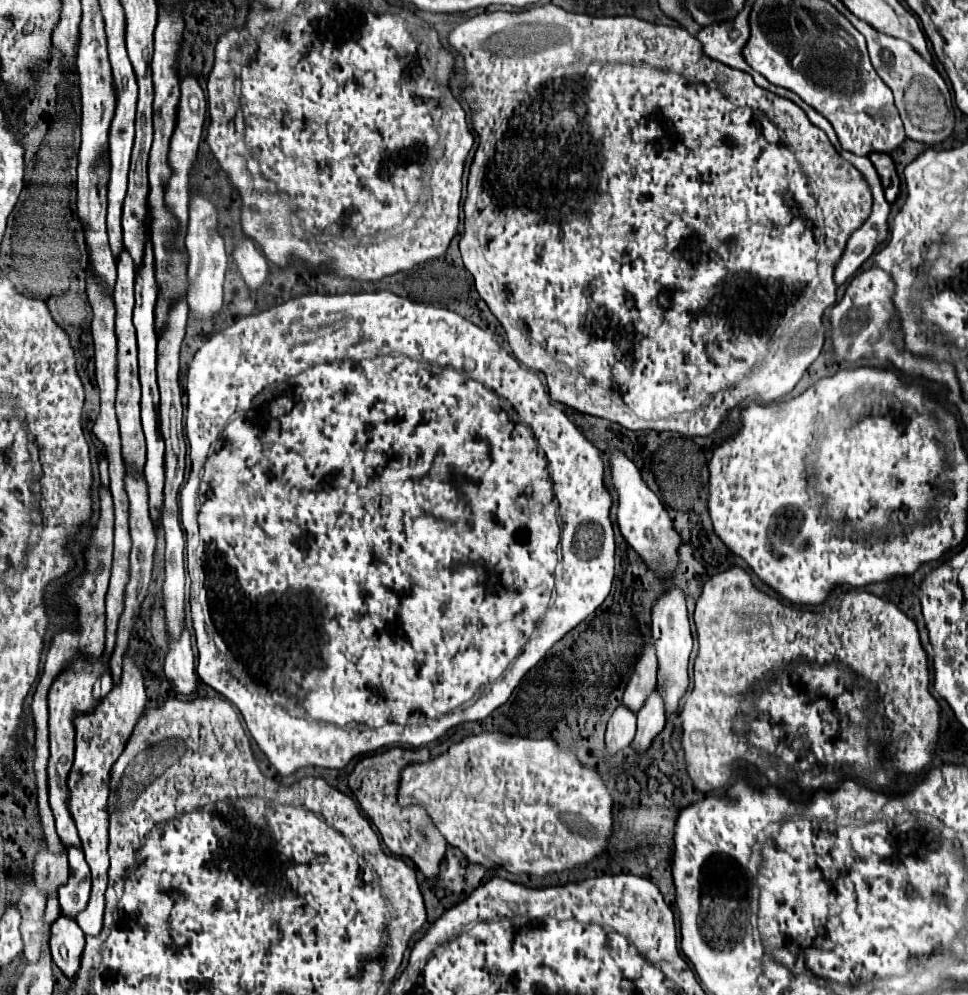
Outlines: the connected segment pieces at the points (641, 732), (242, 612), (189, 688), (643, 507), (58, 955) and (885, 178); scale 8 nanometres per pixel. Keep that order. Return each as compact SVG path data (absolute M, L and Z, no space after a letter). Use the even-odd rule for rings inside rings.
M655 687L653 693L647 697L647 703L637 713L637 735L631 743L635 751L649 749L651 741L661 733L665 725L665 707L659 689Z
M389 291L339 295L317 293L301 295L295 299L289 299L283 305L275 305L267 311L261 311L257 315L241 317L231 327L227 327L227 329L215 333L211 339L207 339L205 345L195 353L195 357L189 365L189 373L187 373L187 397L189 397L187 441L189 441L189 457L191 457L193 467L191 467L189 481L181 491L181 521L183 521L183 527L187 531L187 573L191 577L191 615L193 615L193 629L195 629L195 637L197 637L197 649L199 649L197 675L203 683L213 687L217 693L221 693L227 701L231 701L241 711L251 737L257 741L259 749L267 755L269 763L279 771L279 775L291 775L295 769L307 767L307 765L343 769L351 759L373 753L377 749L383 749L389 745L423 747L423 745L429 745L431 741L439 739L441 735L445 735L445 731L449 727L455 727L455 725L465 723L465 721L485 719L495 707L503 705L511 697L513 689L519 685L523 675L545 657L545 653L551 649L553 643L557 643L565 633L569 633L573 627L577 627L585 617L589 617L607 599L611 585L613 585L615 537L613 537L613 525L609 519L611 495L603 485L601 455L599 455L597 447L593 447L583 437L583 433L567 419L565 411L549 399L543 383L537 377L537 371L531 371L531 369L519 365L519 361L511 353L509 346L497 343L492 331L489 329L485 331L485 329L473 325L471 321L463 319L455 311L425 305L425 303L415 303L415 301L403 299L403 297L389 293ZM461 373L475 375L475 379L479 379L479 381L466 379Z
M183 625L181 637L173 639L167 637L167 657L165 657L165 675L171 687L177 693L193 693L197 689L197 675L195 675L195 659L191 651L191 635L189 629Z
M611 449L609 451L609 477L611 485L617 491L617 523L621 529L621 535L625 541L643 557L643 561L655 569L661 577L669 577L671 571L677 565L677 547L679 547L679 533L671 525L671 517L659 497L647 487L643 481L637 465L621 451Z
M59 915L59 919L51 925L51 955L55 965L71 979L79 969L81 951L85 945L85 935L73 919L67 915Z
M875 153L869 157L871 163L875 165L879 177L881 177L881 185L885 189L885 197L889 203L895 201L897 193L899 193L899 177L897 177L897 171L895 171L895 165L891 161L891 157L887 153Z

